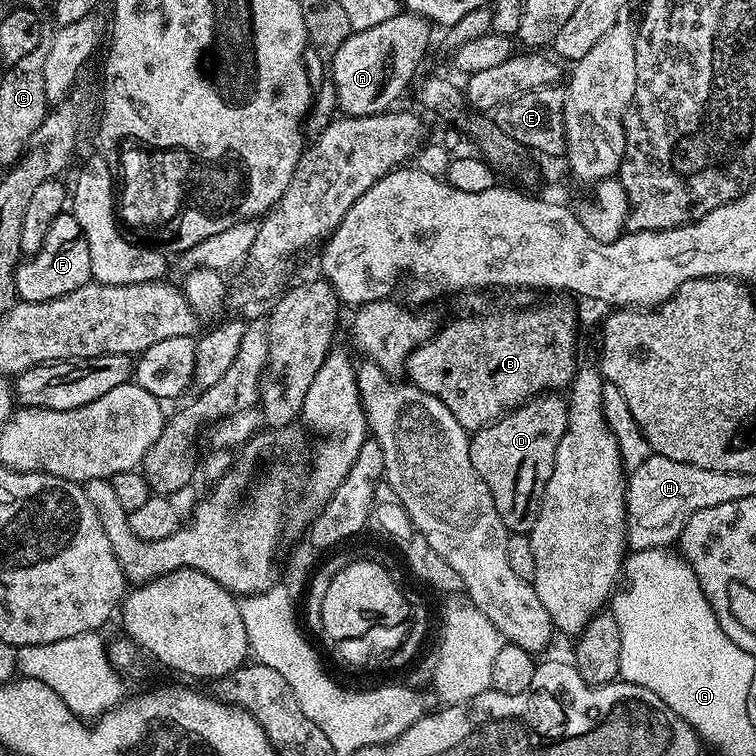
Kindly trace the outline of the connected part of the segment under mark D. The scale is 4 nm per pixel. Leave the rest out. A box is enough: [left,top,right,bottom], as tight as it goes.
[470,394,568,533]

